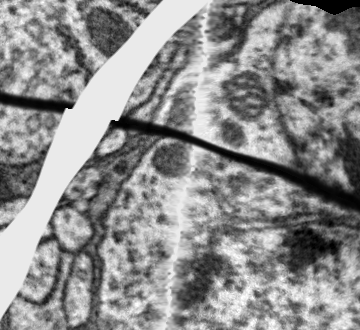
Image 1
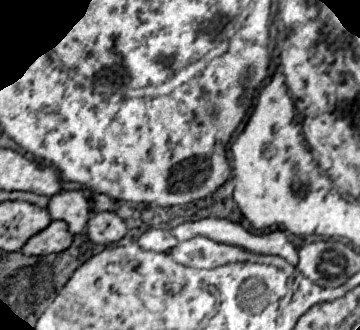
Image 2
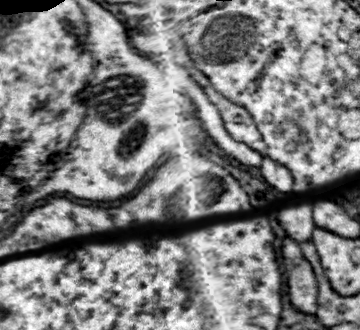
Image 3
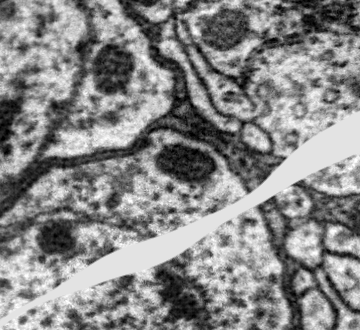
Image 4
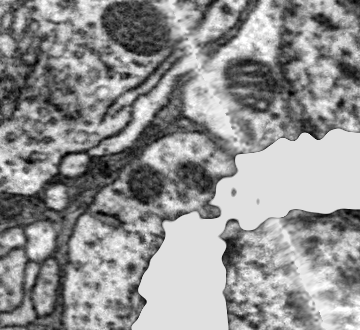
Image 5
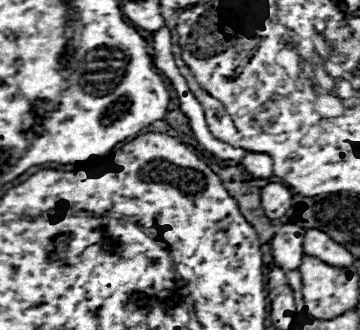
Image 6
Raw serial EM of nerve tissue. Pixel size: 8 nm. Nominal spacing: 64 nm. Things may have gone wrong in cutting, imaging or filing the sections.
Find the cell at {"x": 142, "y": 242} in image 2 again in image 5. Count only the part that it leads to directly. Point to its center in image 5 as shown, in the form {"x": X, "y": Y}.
{"x": 74, "y": 165}

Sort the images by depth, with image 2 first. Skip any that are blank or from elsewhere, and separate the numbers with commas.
2, 4, 1, 3, 6, 5

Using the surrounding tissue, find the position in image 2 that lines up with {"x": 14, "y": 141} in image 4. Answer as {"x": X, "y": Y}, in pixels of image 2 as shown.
{"x": 311, "y": 61}

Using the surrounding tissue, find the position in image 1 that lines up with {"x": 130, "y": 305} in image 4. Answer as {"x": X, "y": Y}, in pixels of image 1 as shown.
{"x": 250, "y": 296}

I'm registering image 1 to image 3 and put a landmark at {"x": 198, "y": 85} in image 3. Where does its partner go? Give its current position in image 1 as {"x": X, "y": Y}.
{"x": 166, "y": 94}

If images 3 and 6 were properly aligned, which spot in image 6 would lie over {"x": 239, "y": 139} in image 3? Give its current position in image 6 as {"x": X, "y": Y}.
{"x": 216, "y": 129}

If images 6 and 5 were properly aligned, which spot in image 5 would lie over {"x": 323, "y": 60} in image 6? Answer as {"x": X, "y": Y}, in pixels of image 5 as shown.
{"x": 11, "y": 49}

